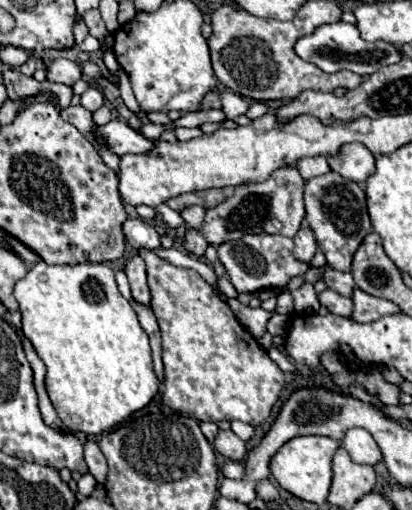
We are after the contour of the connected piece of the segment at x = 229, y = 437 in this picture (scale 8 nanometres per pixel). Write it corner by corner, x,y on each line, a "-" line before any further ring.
221,430
215,438
215,450
229,458
229,460
235,460
235,462
241,462
245,460
247,456
247,448
245,448
245,442
233,432
233,430

